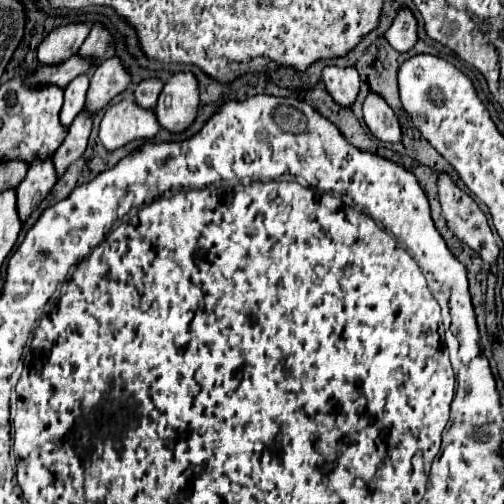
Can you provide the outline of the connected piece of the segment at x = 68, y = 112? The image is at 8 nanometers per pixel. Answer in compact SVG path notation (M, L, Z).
M88 74L76 76L64 90L64 106L60 110L60 120L64 126L70 126L70 122L76 118L76 114L86 104L86 90L88 90L90 78Z

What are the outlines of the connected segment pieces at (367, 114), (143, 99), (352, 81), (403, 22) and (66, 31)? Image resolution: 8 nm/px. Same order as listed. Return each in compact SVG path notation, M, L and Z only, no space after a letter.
M370 94L364 100L364 120L370 132L384 142L398 142L402 132L394 110L378 94Z
M148 78L148 80L142 80L140 84L136 84L134 88L134 96L136 96L136 102L142 106L142 108L154 108L156 106L156 100L158 100L158 94L162 90L164 82L160 78Z
M326 66L322 70L322 80L326 84L326 90L340 106L352 106L356 100L360 78L354 66L340 68L340 66Z
M400 8L398 14L394 16L394 22L390 24L390 28L386 30L384 36L394 50L398 50L398 52L410 50L418 40L414 14L408 8Z
M70 22L52 30L38 46L40 64L58 64L78 52L90 32L90 22Z

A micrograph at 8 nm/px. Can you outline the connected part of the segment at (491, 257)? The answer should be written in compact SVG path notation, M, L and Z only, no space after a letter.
M436 172L436 178L438 178L438 202L442 206L442 216L446 218L446 224L448 228L464 242L468 244L474 252L478 252L482 256L482 260L488 264L488 266L494 266L496 262L496 256L498 256L498 244L494 240L494 232L490 230L488 226L488 218L486 214L480 210L480 206L464 192L456 186L456 182L452 180L452 176L448 172Z

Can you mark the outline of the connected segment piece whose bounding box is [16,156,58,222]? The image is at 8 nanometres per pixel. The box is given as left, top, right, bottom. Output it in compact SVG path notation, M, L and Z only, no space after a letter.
M52 156L48 160L34 160L32 166L28 166L26 178L18 184L18 214L22 222L36 210L36 206L44 200L44 196L52 190L56 184L56 172L52 164Z

